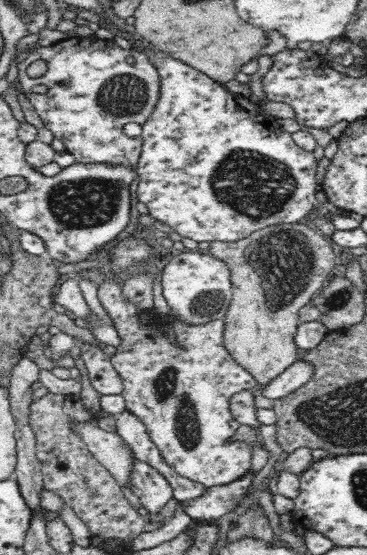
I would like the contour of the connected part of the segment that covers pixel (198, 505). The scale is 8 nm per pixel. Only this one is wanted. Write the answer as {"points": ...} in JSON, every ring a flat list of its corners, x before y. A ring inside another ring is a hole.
{"points":[[245,474,227,486,207,487,207,494,184,504,184,510,193,520,213,520,225,512,235,510,243,500,246,488,251,484,253,474]]}

